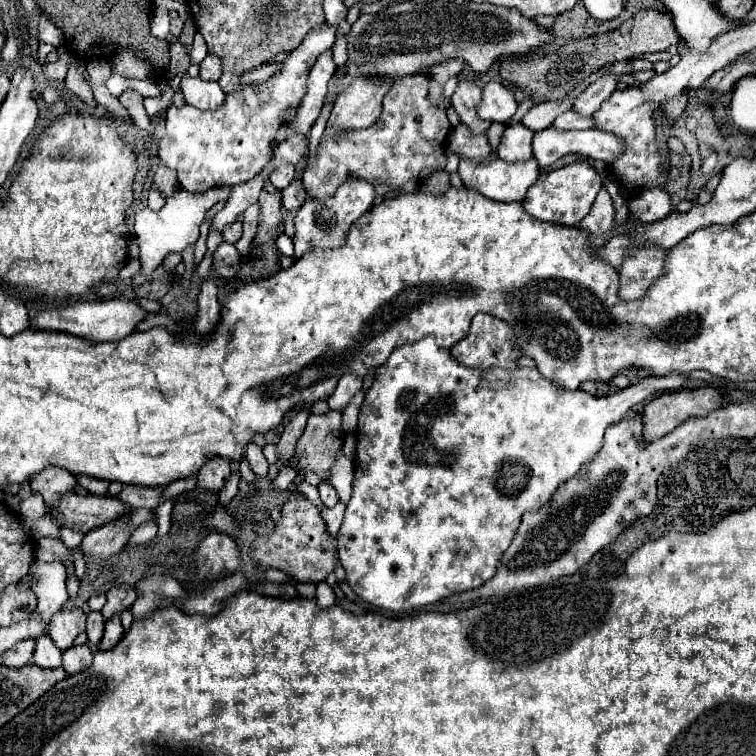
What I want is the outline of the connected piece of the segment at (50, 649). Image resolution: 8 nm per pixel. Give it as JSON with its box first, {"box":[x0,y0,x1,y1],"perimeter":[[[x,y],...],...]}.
{"box":[35,635,61,667],"perimeter":[[[41,635],[37,639],[37,647],[35,647],[35,665],[39,667],[59,667],[61,665],[61,649],[55,647],[55,643],[51,641],[49,635]]]}

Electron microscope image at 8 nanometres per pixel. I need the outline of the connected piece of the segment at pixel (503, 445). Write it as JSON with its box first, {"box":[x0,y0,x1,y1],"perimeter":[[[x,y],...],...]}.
{"box":[339,335,685,613],"perimeter":[[[427,335],[425,339],[419,339],[415,343],[405,343],[397,347],[391,357],[377,369],[375,381],[371,389],[365,393],[361,413],[359,413],[359,427],[357,427],[357,457],[355,457],[355,481],[353,481],[353,495],[345,511],[343,525],[339,529],[339,561],[347,573],[349,587],[367,603],[373,603],[385,611],[401,613],[409,609],[417,609],[423,605],[437,603],[453,593],[469,591],[481,587],[487,579],[491,579],[497,571],[499,557],[509,547],[521,515],[525,511],[537,511],[539,507],[547,505],[557,491],[559,485],[563,485],[567,479],[571,479],[583,463],[591,461],[597,451],[603,445],[603,433],[609,425],[617,423],[627,415],[627,411],[635,405],[645,401],[647,397],[663,391],[675,391],[683,387],[685,377],[681,373],[671,373],[663,377],[647,377],[637,385],[631,385],[627,389],[615,391],[605,397],[589,395],[581,389],[569,391],[563,387],[553,385],[549,379],[539,375],[537,369],[517,367],[511,371],[493,369],[493,371],[481,371],[481,369],[469,369],[457,363],[447,349],[437,347],[435,337]]]}

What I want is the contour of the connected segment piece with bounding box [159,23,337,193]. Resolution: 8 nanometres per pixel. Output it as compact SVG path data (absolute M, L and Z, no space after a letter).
M321 23L307 33L303 43L283 61L281 71L259 85L245 87L227 95L217 111L201 111L191 105L169 107L165 113L167 133L159 141L159 159L165 167L175 169L181 189L191 193L207 191L221 185L239 185L255 177L271 159L271 141L281 127L281 119L289 107L297 107L305 95L305 81L315 59L333 47L337 27Z

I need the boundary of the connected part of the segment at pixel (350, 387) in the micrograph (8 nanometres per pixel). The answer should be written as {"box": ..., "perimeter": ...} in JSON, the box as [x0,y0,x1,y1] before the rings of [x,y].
{"box":[327,373,363,411],"perimeter":[[[353,373],[343,375],[343,377],[339,379],[339,383],[337,383],[335,393],[333,393],[333,395],[327,399],[329,407],[331,407],[331,409],[335,409],[335,411],[343,411],[343,409],[345,409],[345,407],[351,403],[353,395],[355,395],[355,393],[361,389],[361,385],[363,385],[361,377],[353,375]]]}

